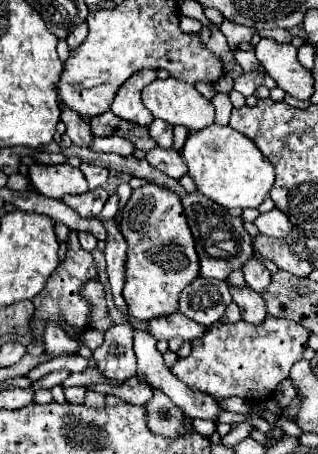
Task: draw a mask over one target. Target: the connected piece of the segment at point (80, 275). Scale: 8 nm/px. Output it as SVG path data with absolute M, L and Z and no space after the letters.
M69 232L67 236L67 254L65 260L59 264L59 268L53 272L53 276L49 278L45 290L33 300L35 304L35 338L43 338L45 326L49 322L55 322L59 328L63 328L63 324L71 330L85 330L89 326L89 302L85 300L85 296L81 296L81 284L85 284L85 280L99 280L97 276L97 266L95 260L89 252L85 252L77 240L77 232Z

